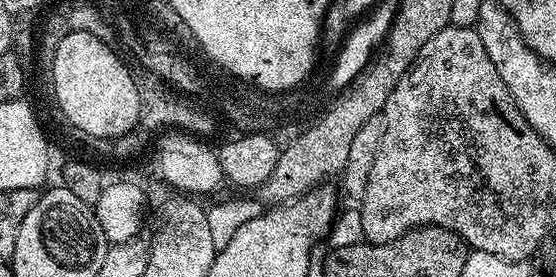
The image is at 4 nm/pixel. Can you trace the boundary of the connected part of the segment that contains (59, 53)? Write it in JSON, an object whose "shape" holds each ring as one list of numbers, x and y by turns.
{"shape":[[88,33,65,35,63,45,53,45,52,54,51,81,55,84,55,101,72,130,80,129,85,135,114,139,125,136,138,126,141,102,135,96,135,89,131,89,131,81,127,81,123,65,113,60,111,52,103,49,101,42,95,41,95,36]]}

